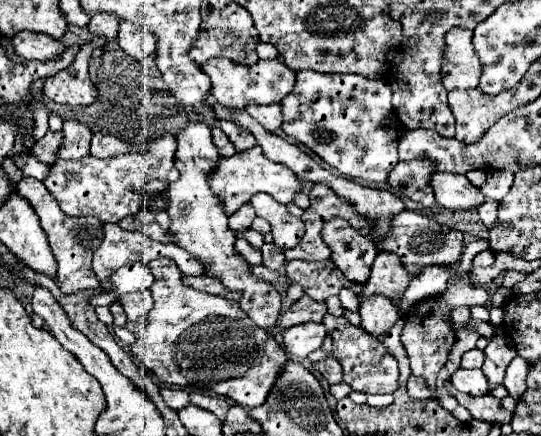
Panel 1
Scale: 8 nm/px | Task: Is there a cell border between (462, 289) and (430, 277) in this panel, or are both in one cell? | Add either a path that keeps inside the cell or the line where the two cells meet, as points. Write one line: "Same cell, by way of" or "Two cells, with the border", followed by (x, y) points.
Two cells, with the border (402, 318), (408, 307), (412, 307), (413, 304), (425, 299), (427, 296), (441, 294), (441, 292), (448, 288), (452, 280)

